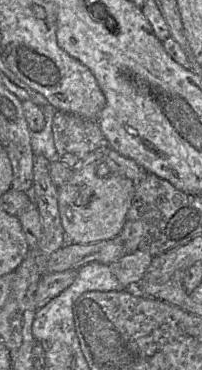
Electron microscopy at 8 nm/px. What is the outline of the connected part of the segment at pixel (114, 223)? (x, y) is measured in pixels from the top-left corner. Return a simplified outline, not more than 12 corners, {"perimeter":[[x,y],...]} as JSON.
{"perimeter":[[90,152],[58,188],[67,240],[81,245],[122,231],[132,180],[97,176]]}

